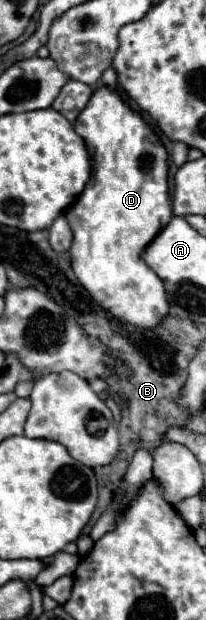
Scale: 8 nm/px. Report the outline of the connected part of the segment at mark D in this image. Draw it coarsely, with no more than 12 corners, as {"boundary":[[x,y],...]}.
{"boundary":[[100,86],[94,164],[64,212],[78,282],[114,320],[170,310],[142,252],[172,218],[168,154]]}

